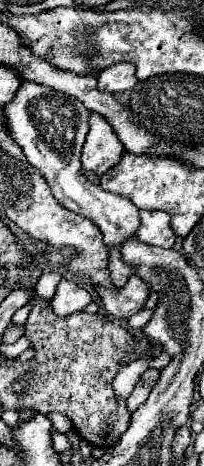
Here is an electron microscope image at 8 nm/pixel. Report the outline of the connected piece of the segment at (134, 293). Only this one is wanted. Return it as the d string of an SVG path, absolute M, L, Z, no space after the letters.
M132 276L124 288L118 288L114 292L108 292L106 288L98 288L98 296L102 300L104 310L124 320L128 320L132 314L144 308L148 294L150 294L150 288L140 276Z

